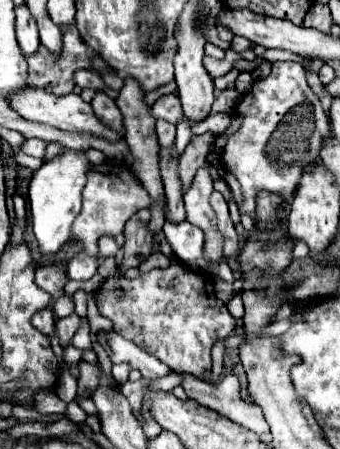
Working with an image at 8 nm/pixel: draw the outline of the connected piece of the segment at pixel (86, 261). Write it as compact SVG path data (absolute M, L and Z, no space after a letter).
M79 253L69 261L69 279L77 279L77 281L89 281L95 273L97 273L97 257L89 257L87 253Z

